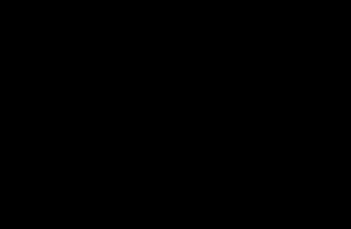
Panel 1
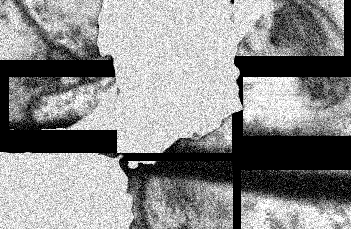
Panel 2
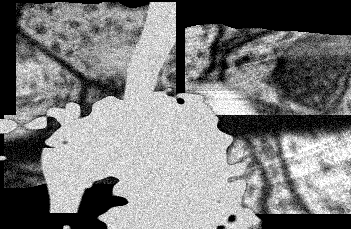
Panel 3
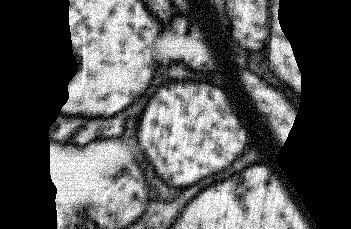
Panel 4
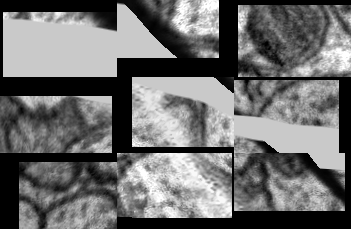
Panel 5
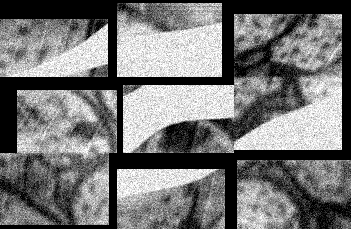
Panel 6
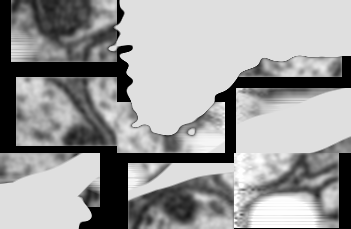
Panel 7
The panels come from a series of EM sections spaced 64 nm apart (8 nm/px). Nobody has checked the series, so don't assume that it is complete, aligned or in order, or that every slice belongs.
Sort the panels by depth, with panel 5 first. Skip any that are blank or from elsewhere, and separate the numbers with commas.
5, 3, 7, 2, 6, 4

